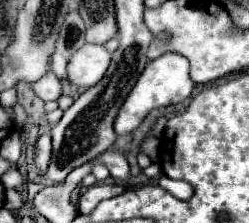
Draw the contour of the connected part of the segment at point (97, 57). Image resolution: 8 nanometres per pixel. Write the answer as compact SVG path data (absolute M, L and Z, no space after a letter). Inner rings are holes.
M85 43L69 61L69 81L79 87L93 87L101 81L111 61L111 53L103 45Z

